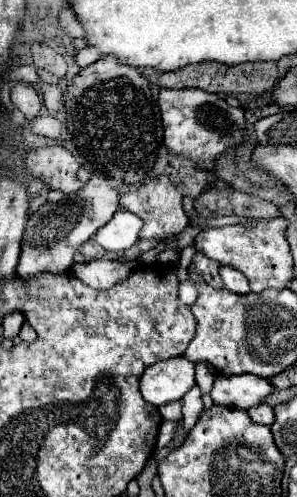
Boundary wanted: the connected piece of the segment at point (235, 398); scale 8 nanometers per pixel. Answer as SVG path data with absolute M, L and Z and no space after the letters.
M219 374L213 382L211 398L219 406L245 410L251 406L259 406L269 392L273 392L273 386L265 378L259 378L255 374Z

